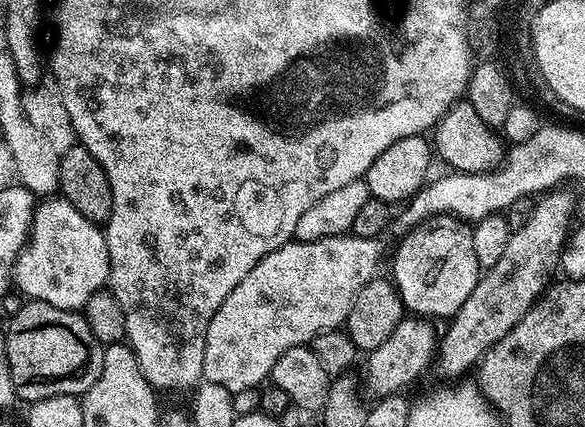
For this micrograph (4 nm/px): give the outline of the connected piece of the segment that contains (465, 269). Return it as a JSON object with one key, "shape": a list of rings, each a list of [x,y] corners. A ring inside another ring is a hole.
{"shape":[[[435,215],[422,221],[412,231],[399,237],[400,245],[392,256],[392,273],[390,279],[396,285],[396,292],[409,313],[420,318],[444,316],[451,318],[456,311],[470,298],[474,286],[480,281],[482,269],[478,258],[474,255],[474,238],[472,228],[463,219],[455,216]]]}

